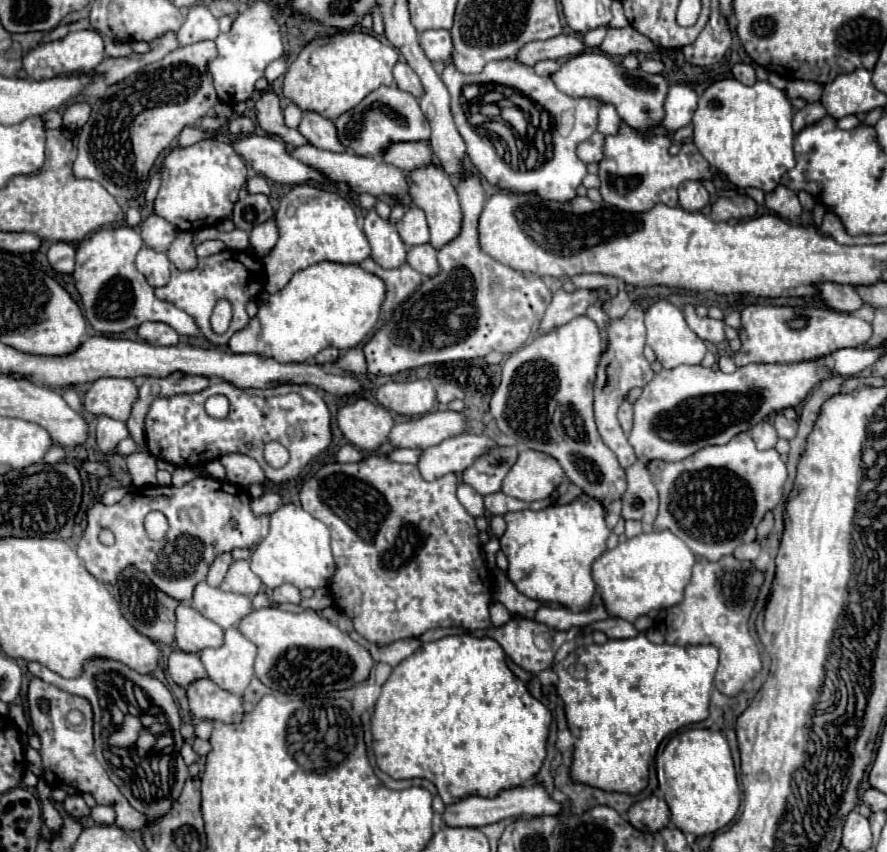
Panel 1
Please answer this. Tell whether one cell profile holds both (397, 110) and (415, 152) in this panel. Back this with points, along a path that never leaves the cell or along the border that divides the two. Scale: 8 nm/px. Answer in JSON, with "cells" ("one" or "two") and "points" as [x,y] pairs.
{"cells":"two","points":[[382,156],[384,156],[384,154],[387,152],[389,145],[392,144],[401,144],[402,142],[417,141],[428,142]]}

